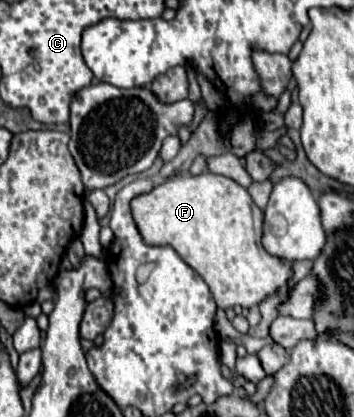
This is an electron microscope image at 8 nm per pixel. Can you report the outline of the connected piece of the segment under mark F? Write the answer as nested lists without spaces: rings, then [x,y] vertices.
[[[200,174],[200,176],[172,176],[164,180],[160,186],[156,186],[150,194],[138,196],[132,202],[132,214],[138,224],[138,230],[146,244],[150,246],[172,246],[178,256],[196,270],[202,280],[210,286],[210,292],[214,296],[214,302],[218,308],[228,310],[234,306],[252,308],[264,302],[270,294],[276,292],[276,288],[284,286],[292,278],[292,264],[272,256],[262,246],[262,224],[264,224],[264,212],[254,204],[252,196],[246,188],[236,184],[234,180],[220,176],[220,174]]]

